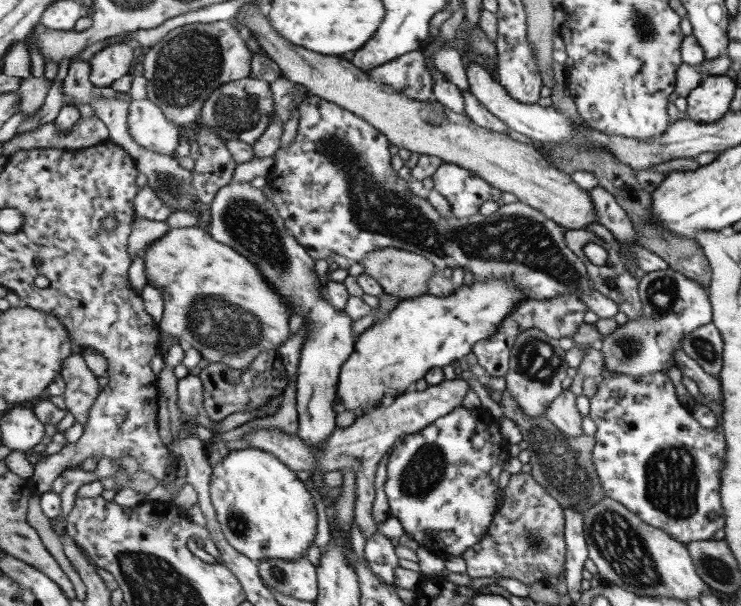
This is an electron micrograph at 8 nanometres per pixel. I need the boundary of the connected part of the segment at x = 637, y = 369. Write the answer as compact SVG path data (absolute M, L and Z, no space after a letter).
M673 269L644 273L638 279L638 295L643 313L617 325L597 347L603 354L605 376L629 374L637 381L653 373L665 373L669 366L675 366L673 352L681 349L681 338L698 326L711 323L706 289Z

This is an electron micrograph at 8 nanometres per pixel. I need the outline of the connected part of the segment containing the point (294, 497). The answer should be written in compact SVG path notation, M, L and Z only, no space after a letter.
M257 448L231 451L226 460L213 468L211 500L228 544L258 563L267 558L299 560L309 554L309 548L317 538L319 510L309 488L305 481L299 480L295 470L269 452Z

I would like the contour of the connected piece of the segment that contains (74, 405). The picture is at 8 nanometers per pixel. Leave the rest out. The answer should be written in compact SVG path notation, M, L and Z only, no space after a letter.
M78 351L63 360L61 374L67 388L64 395L67 410L84 427L102 392L99 378Z

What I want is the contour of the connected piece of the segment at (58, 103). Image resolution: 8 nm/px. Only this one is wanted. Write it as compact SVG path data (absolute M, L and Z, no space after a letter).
M70 59L61 60L57 65L57 73L54 76L51 88L47 92L47 98L45 98L45 104L41 106L36 113L31 115L30 118L21 122L17 128L18 133L27 133L27 131L33 131L37 127L53 122L59 116L63 106L63 80L67 76L68 68L70 65Z

